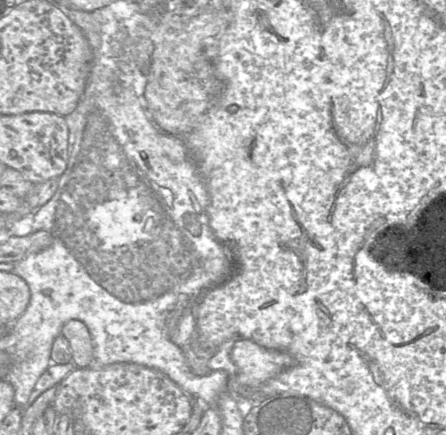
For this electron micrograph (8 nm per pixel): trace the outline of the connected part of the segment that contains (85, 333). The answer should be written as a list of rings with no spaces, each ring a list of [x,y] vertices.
[[[72,319],[64,324],[62,334],[70,343],[73,363],[78,368],[92,366],[94,351],[88,327],[82,321]]]

